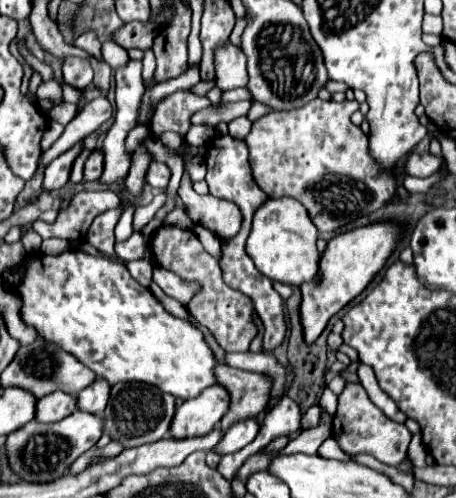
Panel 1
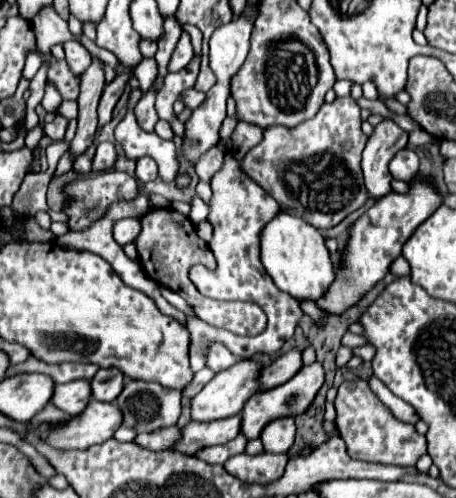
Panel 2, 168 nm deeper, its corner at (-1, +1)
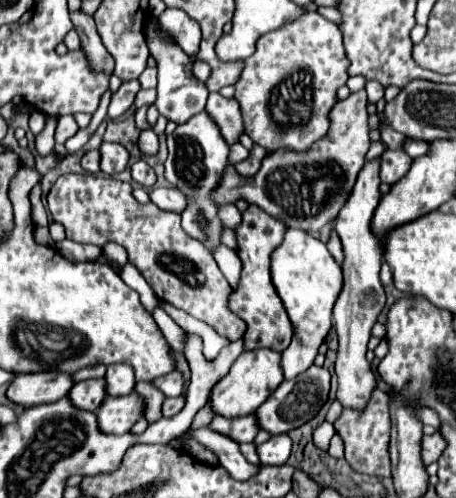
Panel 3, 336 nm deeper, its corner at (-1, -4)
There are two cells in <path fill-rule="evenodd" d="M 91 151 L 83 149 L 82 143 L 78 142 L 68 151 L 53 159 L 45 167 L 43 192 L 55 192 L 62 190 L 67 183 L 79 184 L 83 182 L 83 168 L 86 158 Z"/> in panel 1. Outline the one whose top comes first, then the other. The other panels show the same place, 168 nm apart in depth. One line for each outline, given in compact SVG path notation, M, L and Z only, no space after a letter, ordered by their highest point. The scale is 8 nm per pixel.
M78 142L68 149L68 151L56 157L56 159L53 159L53 161L45 167L44 181L41 186L43 192L62 190L62 188L69 183L70 170L74 159L76 159L82 150L82 143Z
M83 149L80 154L74 159L73 165L70 170L69 182L72 184L79 184L83 182L83 168L86 158L89 157L91 151L88 149Z

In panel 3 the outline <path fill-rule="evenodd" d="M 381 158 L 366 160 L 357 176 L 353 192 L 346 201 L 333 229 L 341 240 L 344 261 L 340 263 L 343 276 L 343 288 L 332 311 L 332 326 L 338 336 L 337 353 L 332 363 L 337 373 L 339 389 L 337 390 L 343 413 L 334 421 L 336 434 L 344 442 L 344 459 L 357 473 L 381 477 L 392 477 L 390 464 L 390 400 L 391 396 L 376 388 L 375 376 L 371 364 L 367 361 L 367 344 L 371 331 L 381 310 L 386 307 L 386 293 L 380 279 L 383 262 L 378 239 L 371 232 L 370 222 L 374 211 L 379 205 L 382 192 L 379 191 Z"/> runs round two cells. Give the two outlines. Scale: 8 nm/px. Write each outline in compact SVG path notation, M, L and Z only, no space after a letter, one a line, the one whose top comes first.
M381 158L366 160L363 168L357 176L353 192L346 201L337 220L333 223L333 229L341 240L344 261L340 263L343 276L343 288L332 311L332 326L338 336L337 353L332 363L337 373L339 389L337 390L338 401L342 407L353 408L363 411L368 404L372 391L376 388L375 376L371 364L367 361L367 344L371 337L371 331L381 310L386 307L386 293L380 279L380 270L383 262L378 239L371 232L370 222L374 211L379 205L382 192L379 191Z
M378 388L372 391L368 404L363 411L353 408L344 408L341 416L334 421L336 434L344 442L344 459L357 473L381 477L392 477L392 466L390 464L390 420L391 396Z

